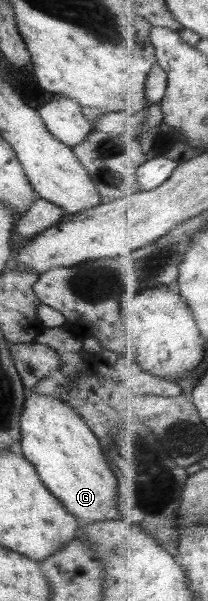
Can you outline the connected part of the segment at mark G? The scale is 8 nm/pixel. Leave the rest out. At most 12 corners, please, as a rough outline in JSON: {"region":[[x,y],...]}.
{"region":[[27,391],[22,456],[74,518],[118,518],[99,440],[57,398]]}

